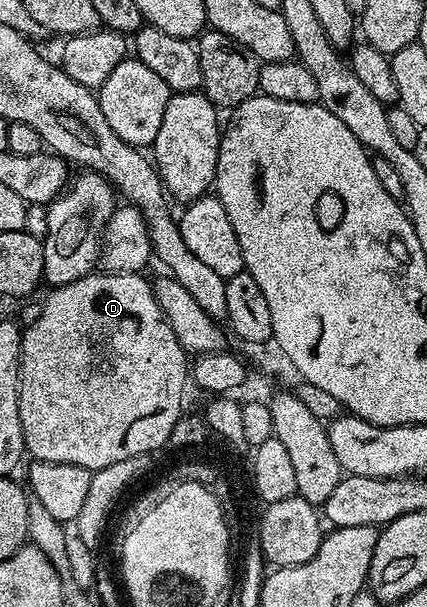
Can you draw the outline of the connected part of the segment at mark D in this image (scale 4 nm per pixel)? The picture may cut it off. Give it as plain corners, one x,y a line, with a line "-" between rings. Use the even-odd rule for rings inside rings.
91,272
80,280
72,280
63,286
55,286
49,292
42,311
34,318
34,323
22,331
22,359
20,360
20,428
24,428
25,453
35,462
55,462
56,464
76,464
91,472
108,467
110,464
128,460
141,454
153,455
154,450
164,447
170,441
172,424
182,417
182,393
188,386
188,352
176,340
172,324
164,316
154,295
153,285
142,279
141,273
108,274

